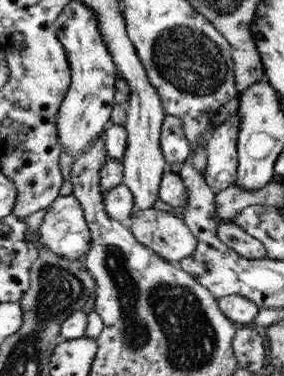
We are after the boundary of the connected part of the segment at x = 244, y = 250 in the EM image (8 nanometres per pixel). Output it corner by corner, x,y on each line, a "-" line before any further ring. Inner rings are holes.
233,221
221,222
217,227
217,236
223,244
232,248
243,258
261,259
266,257
266,248
260,240
245,232

